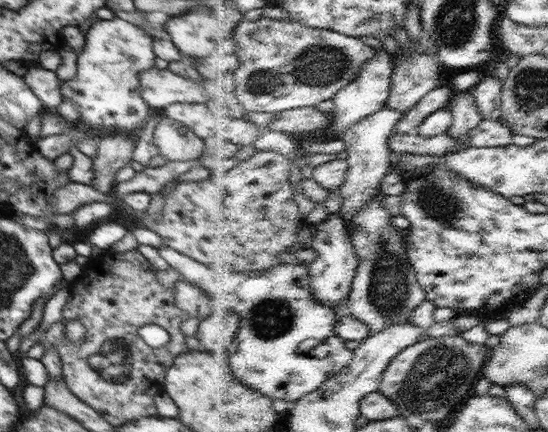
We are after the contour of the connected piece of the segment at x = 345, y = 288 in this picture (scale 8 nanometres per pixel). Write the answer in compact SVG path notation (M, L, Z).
M342 212L330 213L328 219L318 223L316 236L310 241L317 251L317 259L310 264L313 292L321 304L337 308L341 302L350 299L359 274L361 258L356 250L350 227Z

